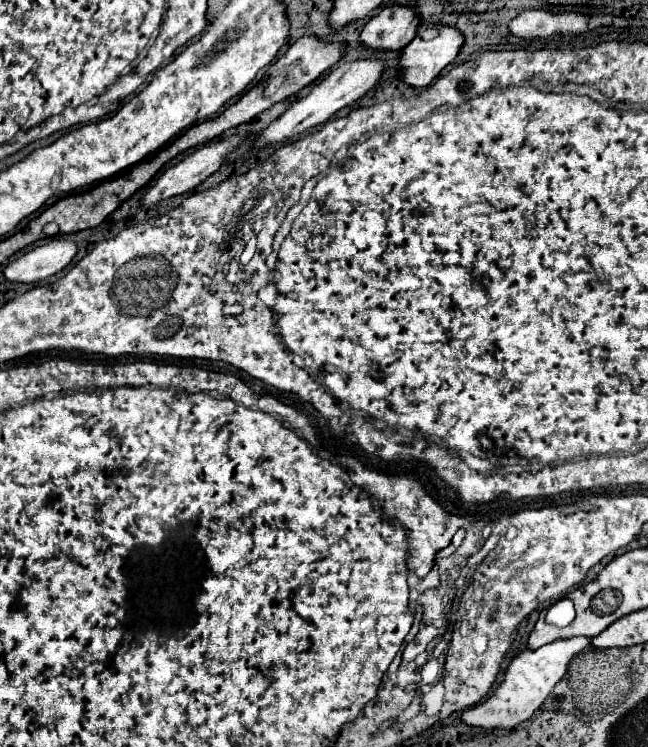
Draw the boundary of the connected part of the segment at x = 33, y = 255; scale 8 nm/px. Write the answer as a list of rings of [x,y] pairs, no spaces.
[[[52,239],[10,261],[4,269],[4,277],[20,283],[38,283],[68,267],[76,253],[78,243],[66,239]]]

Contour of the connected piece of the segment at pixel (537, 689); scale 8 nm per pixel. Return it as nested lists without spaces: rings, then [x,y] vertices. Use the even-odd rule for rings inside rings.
[[[570,637],[564,641],[552,641],[550,645],[544,645],[536,651],[530,651],[530,649],[522,651],[518,657],[514,657],[510,661],[510,665],[504,673],[504,679],[494,689],[492,697],[474,707],[464,709],[462,721],[472,727],[482,727],[482,729],[494,729],[494,727],[512,729],[512,727],[520,725],[522,721],[526,721],[534,715],[534,711],[550,695],[554,685],[566,675],[568,663],[572,661],[572,657],[590,645],[592,645],[592,637]]]

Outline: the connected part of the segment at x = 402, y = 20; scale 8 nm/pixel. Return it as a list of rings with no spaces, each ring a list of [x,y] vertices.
[[[390,5],[368,19],[360,33],[360,43],[370,49],[396,51],[416,37],[418,25],[420,17],[416,15],[414,7]]]

